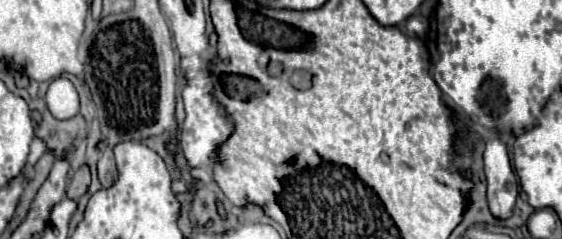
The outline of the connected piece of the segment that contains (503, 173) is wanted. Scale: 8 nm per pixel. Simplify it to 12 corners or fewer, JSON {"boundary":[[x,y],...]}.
{"boundary":[[501,138],[485,148],[487,200],[495,218],[513,214],[517,178]]}

